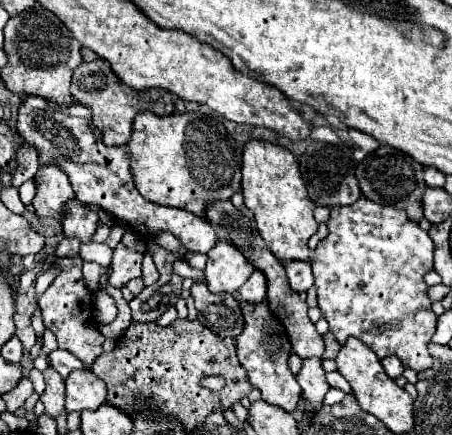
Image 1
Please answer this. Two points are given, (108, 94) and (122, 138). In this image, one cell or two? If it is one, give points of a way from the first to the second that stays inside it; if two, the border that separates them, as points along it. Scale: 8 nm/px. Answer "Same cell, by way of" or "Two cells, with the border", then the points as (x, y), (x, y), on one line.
Same cell, by way of (126, 134)

